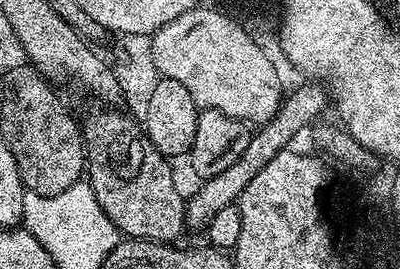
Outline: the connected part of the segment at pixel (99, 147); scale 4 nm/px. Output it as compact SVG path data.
M98 107L95 113L86 117L86 125L81 126L82 140L86 150L86 165L88 166L88 180L94 189L96 201L104 207L104 215L112 219L118 228L119 234L130 239L140 241L160 241L163 243L177 242L181 233L187 232L186 228L186 201L184 193L174 186L174 169L171 162L148 139L145 128L138 125L130 117L125 117L114 107Z

